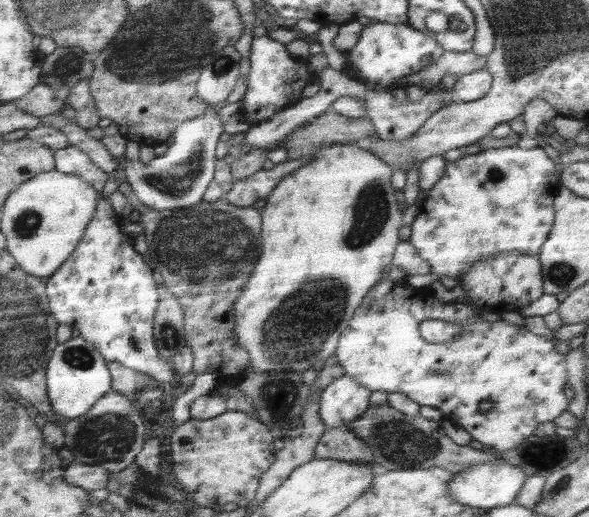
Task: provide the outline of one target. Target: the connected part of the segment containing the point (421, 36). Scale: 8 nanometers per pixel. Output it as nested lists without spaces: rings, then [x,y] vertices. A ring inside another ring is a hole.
[[[372,22],[365,26],[360,32],[356,45],[346,53],[348,64],[344,66],[344,71],[351,73],[348,77],[359,81],[368,89],[374,89],[374,91],[406,89],[413,83],[399,85],[399,81],[403,80],[403,77],[411,76],[422,68],[428,67],[443,53],[443,49],[434,37],[428,37],[426,33],[414,29],[408,23]]]

